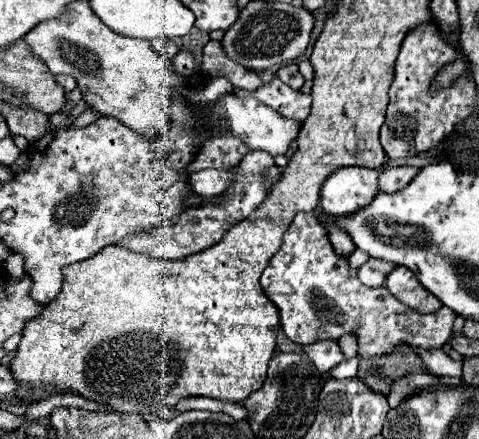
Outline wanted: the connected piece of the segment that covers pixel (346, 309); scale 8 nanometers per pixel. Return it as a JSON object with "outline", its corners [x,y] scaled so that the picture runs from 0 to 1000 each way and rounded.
{"outline":[[[620,483],[612,506],[591,533],[591,556],[578,579],[566,583],[562,606],[545,624],[545,651],[553,674],[578,697],[582,729],[595,765],[620,784],[653,784],[674,770],[712,770],[720,756],[745,756],[749,765],[749,815],[770,815],[804,802],[820,802],[820,793],[837,779],[862,793],[925,793],[942,765],[946,733],[954,715],[942,702],[921,702],[904,715],[875,715],[858,702],[846,702],[837,688],[825,683],[804,656],[770,656],[754,647],[745,633],[729,633],[724,624],[724,588],[704,583],[683,528],[666,515],[653,483]]]}

